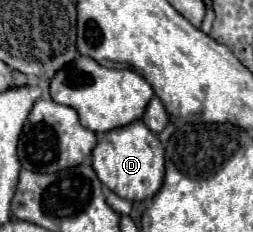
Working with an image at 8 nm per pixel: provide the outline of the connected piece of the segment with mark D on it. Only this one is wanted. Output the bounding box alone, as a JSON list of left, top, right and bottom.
[92,120,164,202]

